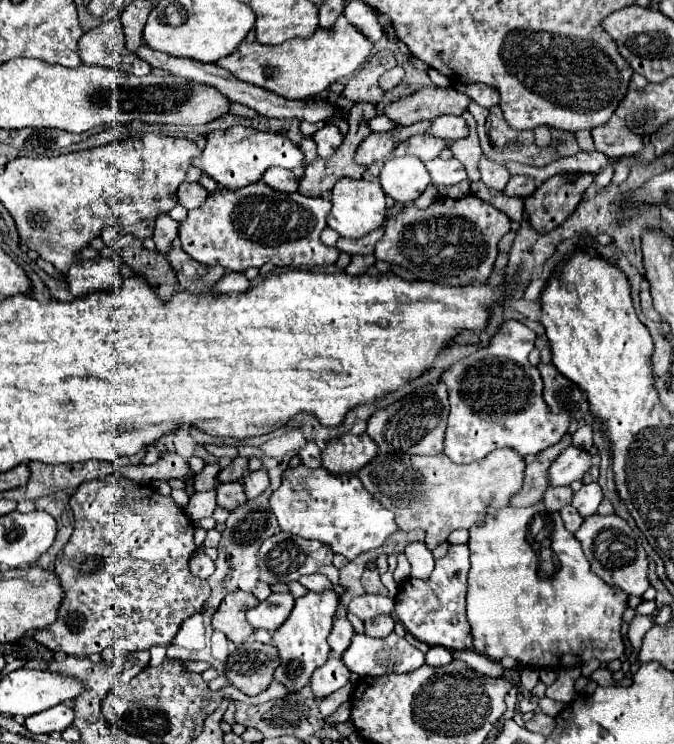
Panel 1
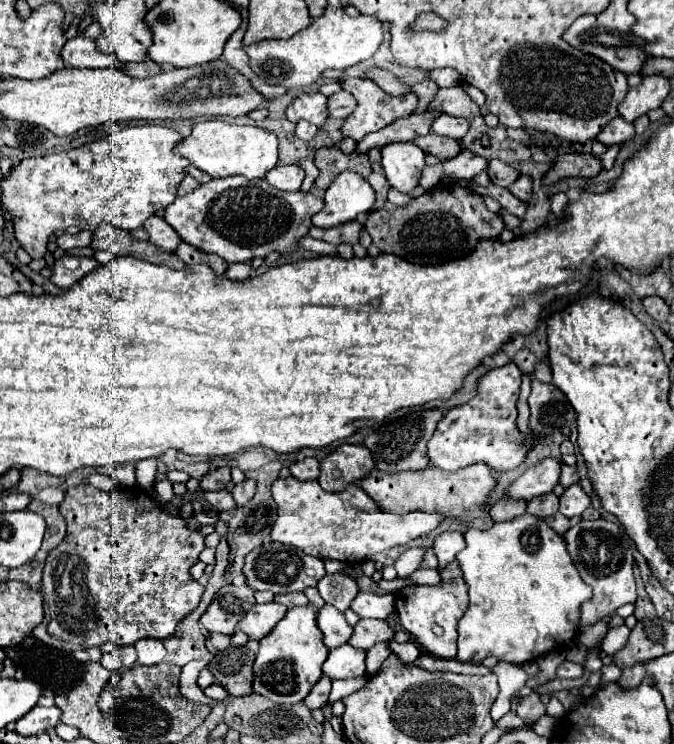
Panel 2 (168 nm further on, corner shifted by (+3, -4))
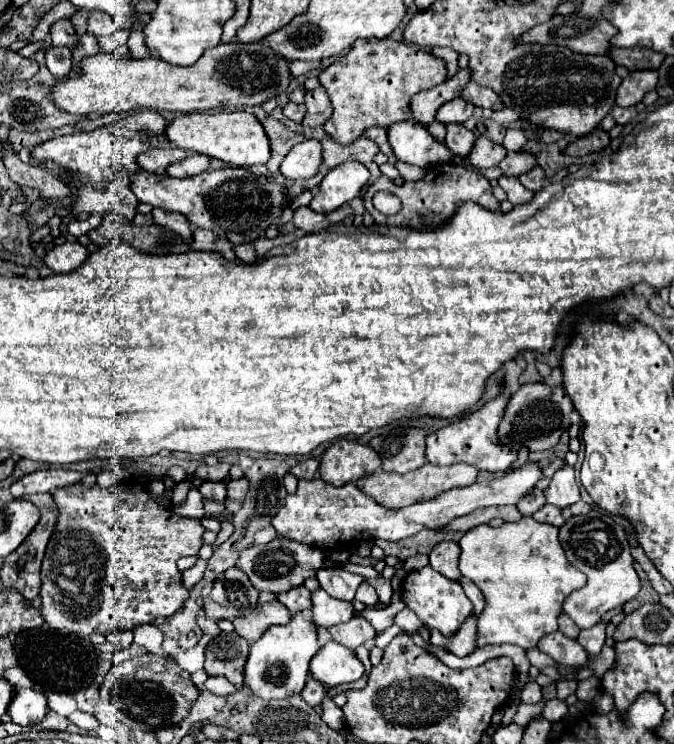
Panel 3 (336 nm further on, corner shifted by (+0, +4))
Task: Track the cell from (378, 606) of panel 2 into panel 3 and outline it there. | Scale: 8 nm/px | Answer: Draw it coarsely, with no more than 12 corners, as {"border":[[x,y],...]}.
{"border":[[366,581],[358,587],[356,599],[366,607],[378,603],[374,587]]}

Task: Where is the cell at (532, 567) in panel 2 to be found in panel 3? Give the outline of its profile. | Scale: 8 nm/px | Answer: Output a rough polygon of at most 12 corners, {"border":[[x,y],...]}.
{"border":[[532,517],[478,525],[460,571],[486,597],[476,647],[558,629],[586,585]]}

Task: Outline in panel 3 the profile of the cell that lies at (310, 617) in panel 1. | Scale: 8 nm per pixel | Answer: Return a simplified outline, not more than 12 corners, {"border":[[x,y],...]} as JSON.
{"border":[[296,613],[252,647],[244,683],[260,699],[304,689],[316,627]]}

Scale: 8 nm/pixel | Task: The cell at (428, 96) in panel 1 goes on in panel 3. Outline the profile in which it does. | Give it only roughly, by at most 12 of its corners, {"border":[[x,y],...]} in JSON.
{"border":[[474,83],[462,91],[462,99],[492,111],[504,107],[490,87]]}

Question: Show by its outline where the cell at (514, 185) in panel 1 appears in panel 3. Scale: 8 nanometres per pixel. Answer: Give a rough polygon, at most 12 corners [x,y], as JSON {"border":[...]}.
{"border":[[542,167],[522,173],[518,179],[526,189],[544,187],[546,173]]}

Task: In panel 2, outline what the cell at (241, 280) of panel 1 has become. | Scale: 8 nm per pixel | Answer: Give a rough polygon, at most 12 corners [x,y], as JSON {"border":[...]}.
{"border":[[249,263],[231,265],[225,273],[231,281],[245,281],[251,277]]}

